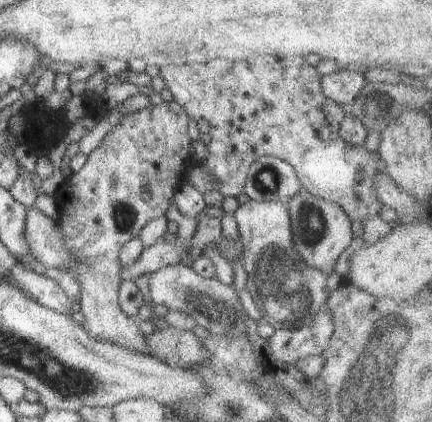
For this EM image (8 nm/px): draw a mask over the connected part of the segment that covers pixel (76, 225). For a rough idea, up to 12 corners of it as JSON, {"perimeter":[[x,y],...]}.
{"perimeter":[[174,100],[130,113],[69,177],[58,225],[83,330],[151,356],[118,256],[199,165]]}

